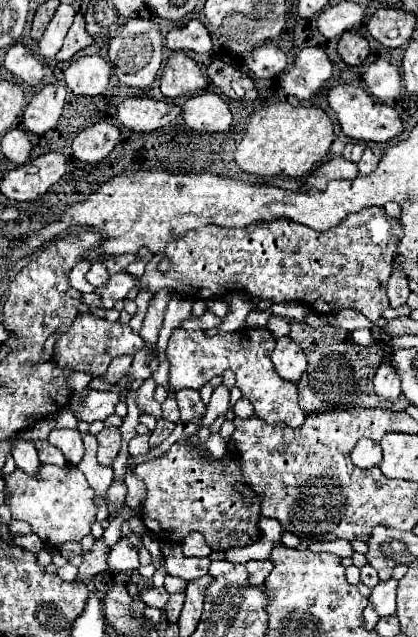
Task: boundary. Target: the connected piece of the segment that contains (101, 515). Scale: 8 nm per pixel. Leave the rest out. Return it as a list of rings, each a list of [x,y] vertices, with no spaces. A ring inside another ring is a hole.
[[[86,433],[84,435],[84,447],[86,447],[86,455],[84,459],[78,463],[78,469],[84,473],[84,477],[88,479],[90,487],[96,493],[96,521],[104,521],[108,517],[108,505],[106,505],[106,491],[114,481],[114,471],[110,467],[102,467],[96,461],[96,437]]]

